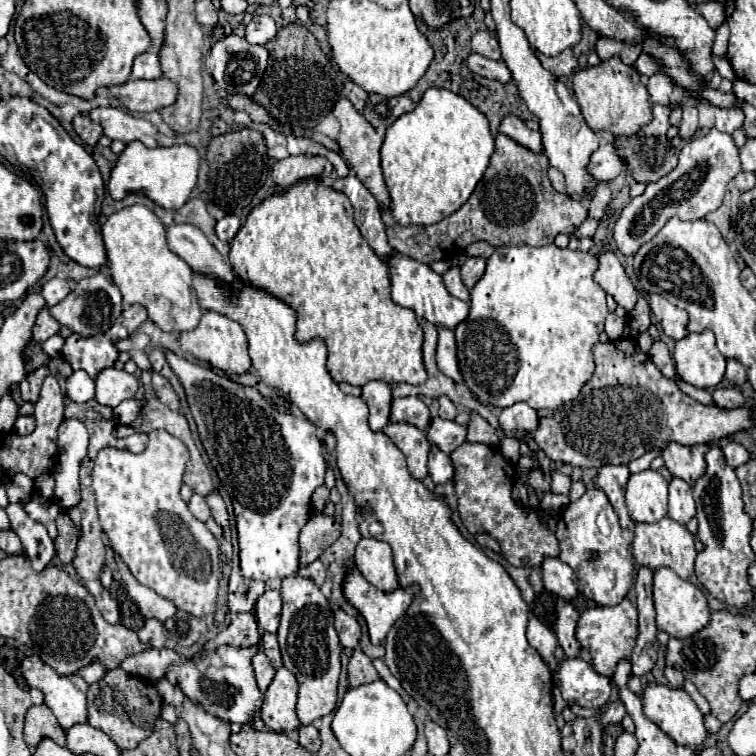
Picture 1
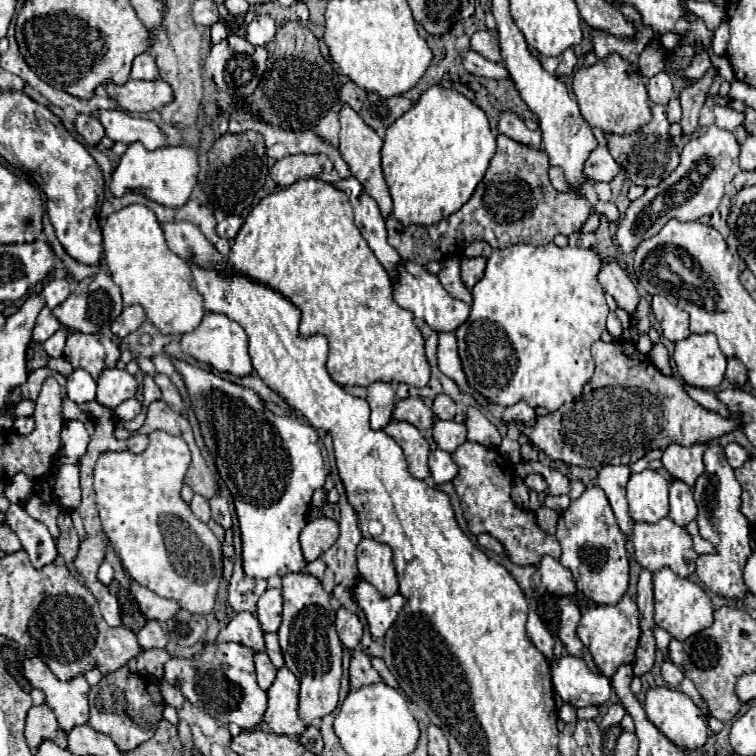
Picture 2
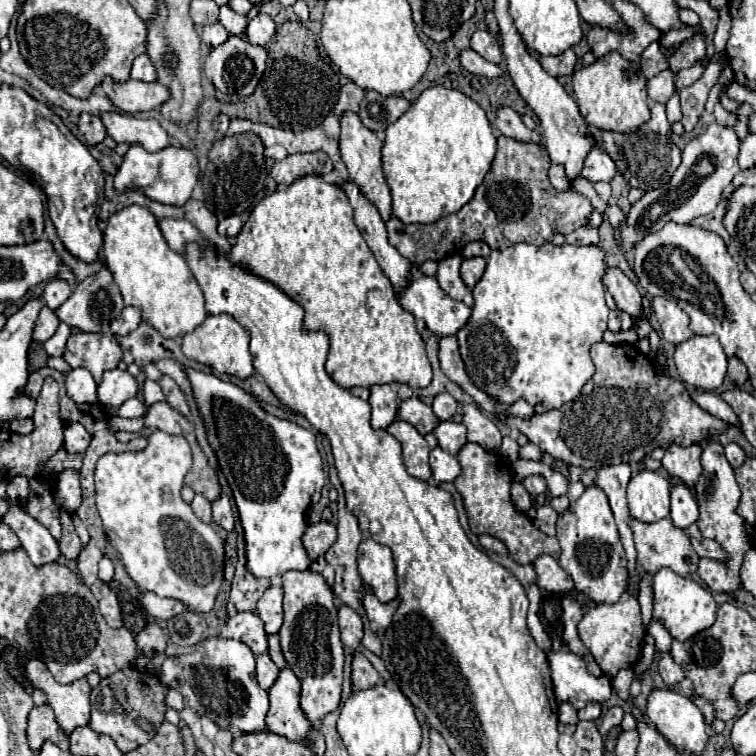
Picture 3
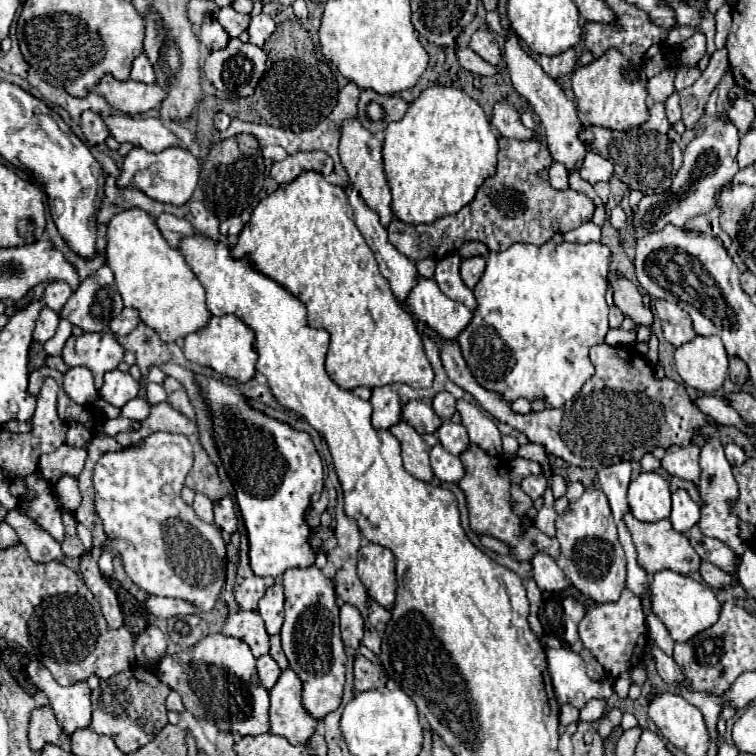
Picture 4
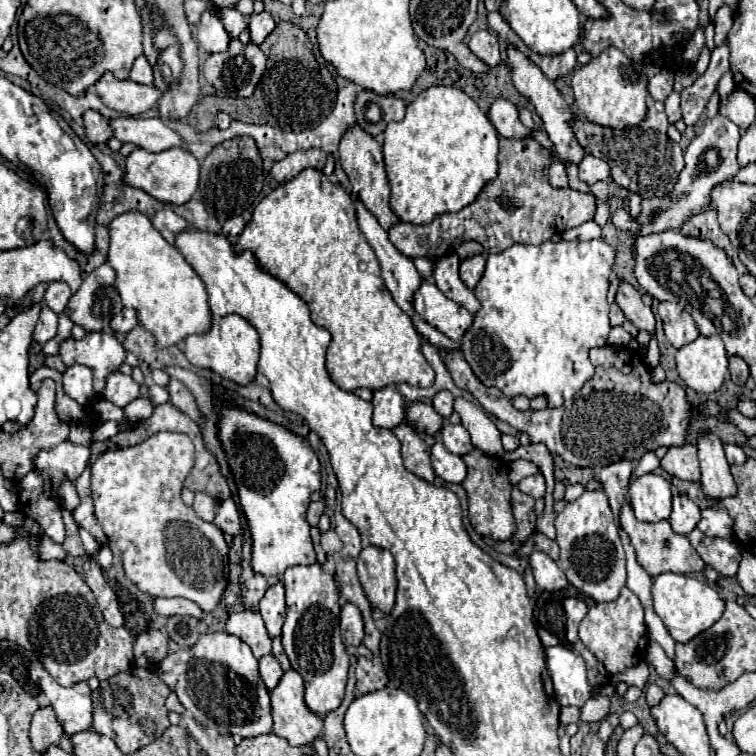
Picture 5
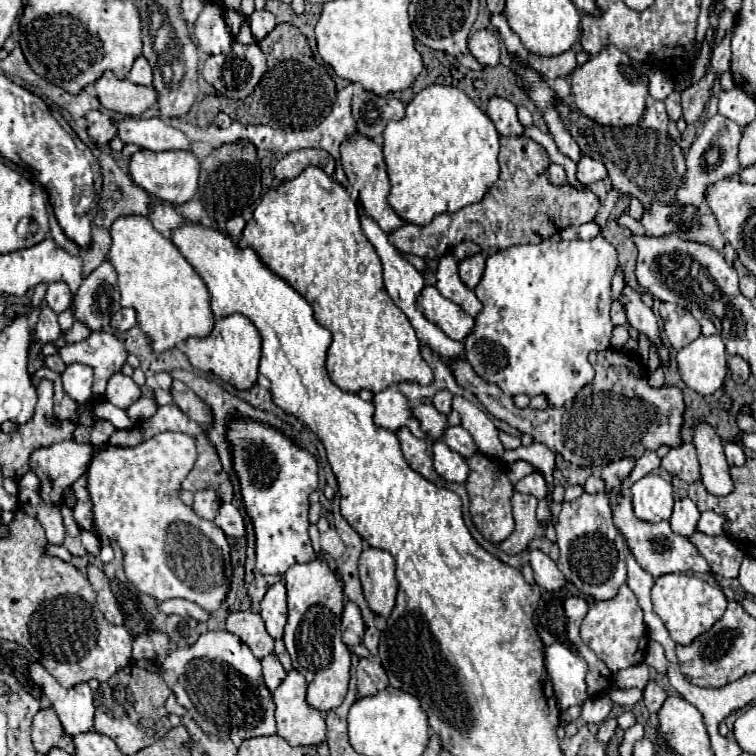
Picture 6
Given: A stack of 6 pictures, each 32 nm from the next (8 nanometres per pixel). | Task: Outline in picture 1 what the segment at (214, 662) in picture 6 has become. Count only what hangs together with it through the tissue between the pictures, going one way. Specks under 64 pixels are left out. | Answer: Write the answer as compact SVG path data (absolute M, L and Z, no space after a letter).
M220 646L214 652L206 652L200 660L188 660L180 664L172 664L166 678L182 688L182 692L204 706L204 710L216 714L220 720L230 724L250 724L252 716L262 708L262 692L256 686L256 678L252 672L252 656L256 648L234 648Z

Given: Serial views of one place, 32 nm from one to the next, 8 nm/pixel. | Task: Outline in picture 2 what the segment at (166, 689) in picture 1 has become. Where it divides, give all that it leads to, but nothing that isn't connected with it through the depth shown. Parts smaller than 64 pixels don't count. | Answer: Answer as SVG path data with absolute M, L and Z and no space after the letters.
M160 680L160 692L164 692L164 702L168 706L174 706L174 708L182 708L184 704L184 696L178 688L170 686L166 680Z

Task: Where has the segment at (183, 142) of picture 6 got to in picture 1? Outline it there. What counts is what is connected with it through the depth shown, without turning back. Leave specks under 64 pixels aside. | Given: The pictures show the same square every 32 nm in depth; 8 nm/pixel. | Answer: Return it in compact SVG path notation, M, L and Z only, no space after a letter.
M104 106L104 108L92 108L90 112L86 112L86 116L98 122L110 140L120 140L124 144L140 140L148 148L158 146L156 128L144 118L130 116L126 110Z

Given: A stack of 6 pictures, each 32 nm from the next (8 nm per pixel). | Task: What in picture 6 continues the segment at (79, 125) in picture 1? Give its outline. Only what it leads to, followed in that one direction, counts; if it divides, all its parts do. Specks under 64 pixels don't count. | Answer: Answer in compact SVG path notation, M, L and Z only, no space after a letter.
M90 110L86 114L86 122L88 122L88 136L94 144L108 144L116 136L112 120L98 110Z

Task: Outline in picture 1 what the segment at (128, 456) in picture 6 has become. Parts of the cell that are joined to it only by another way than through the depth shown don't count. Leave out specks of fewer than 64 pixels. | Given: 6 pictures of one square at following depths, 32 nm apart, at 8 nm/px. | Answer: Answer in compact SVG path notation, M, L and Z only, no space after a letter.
M152 430L144 452L132 454L118 448L102 448L94 460L94 494L98 504L100 526L110 538L110 546L128 564L134 578L152 588L156 594L174 602L192 616L210 616L216 612L220 580L220 546L204 522L196 520L186 502L180 498L182 474L188 462L186 446L164 430Z

